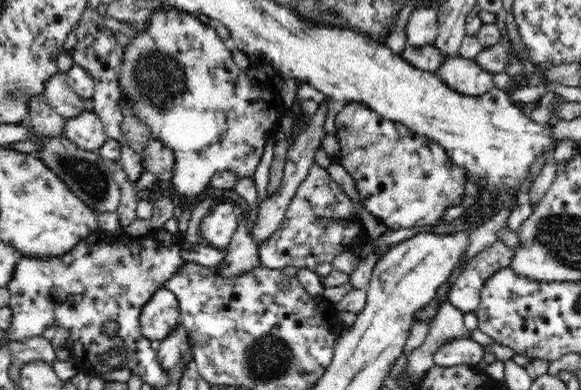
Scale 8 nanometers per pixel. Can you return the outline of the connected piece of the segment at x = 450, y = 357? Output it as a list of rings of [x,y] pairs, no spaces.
[[[467,339],[445,343],[435,355],[437,366],[450,367],[459,364],[475,365],[484,352],[482,346]]]

